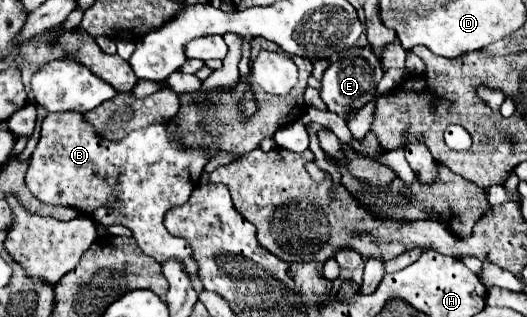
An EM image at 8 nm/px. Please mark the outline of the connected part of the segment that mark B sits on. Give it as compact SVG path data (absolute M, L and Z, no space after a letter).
M56 112L48 114L42 122L40 142L30 158L26 184L46 204L76 206L96 222L130 228L140 250L158 264L164 264L168 258L180 260L184 272L192 276L192 288L200 294L204 286L192 260L192 248L182 238L168 234L164 216L170 208L190 198L206 162L208 150L188 148L170 132L168 122L134 130L120 142L108 142L92 132L92 126L82 120L82 114Z

